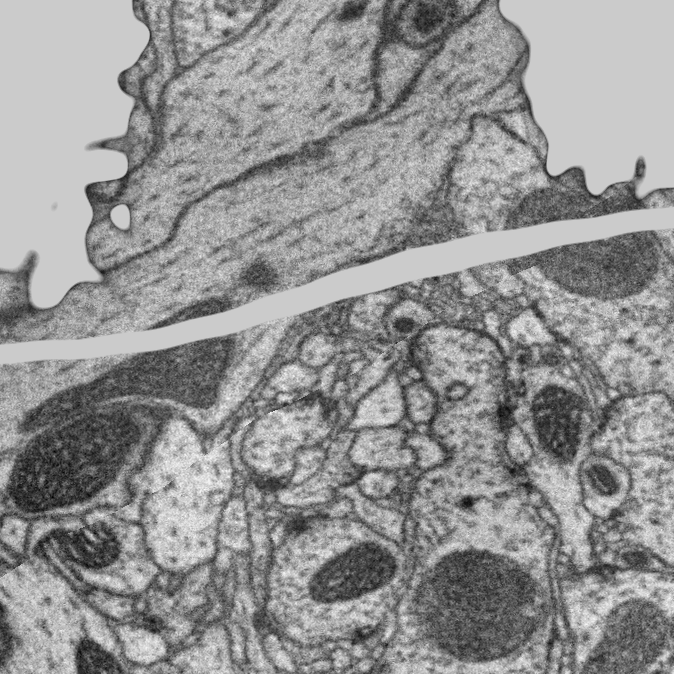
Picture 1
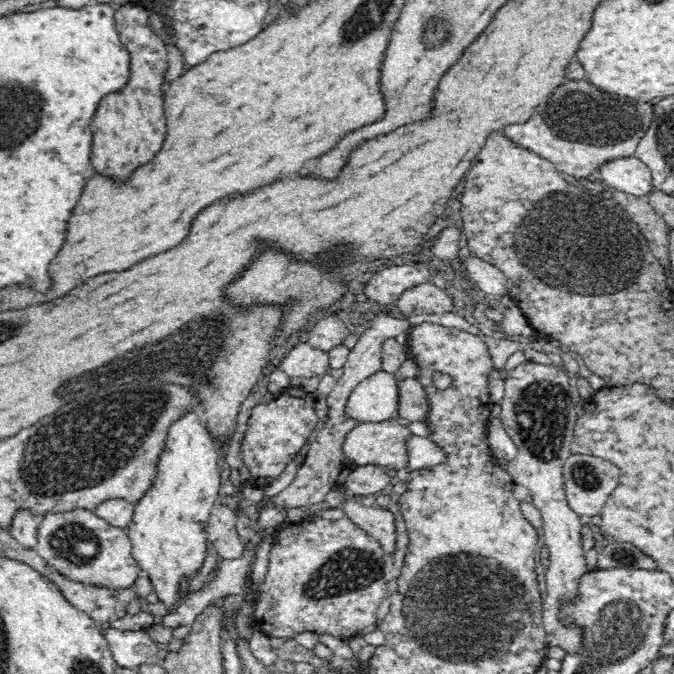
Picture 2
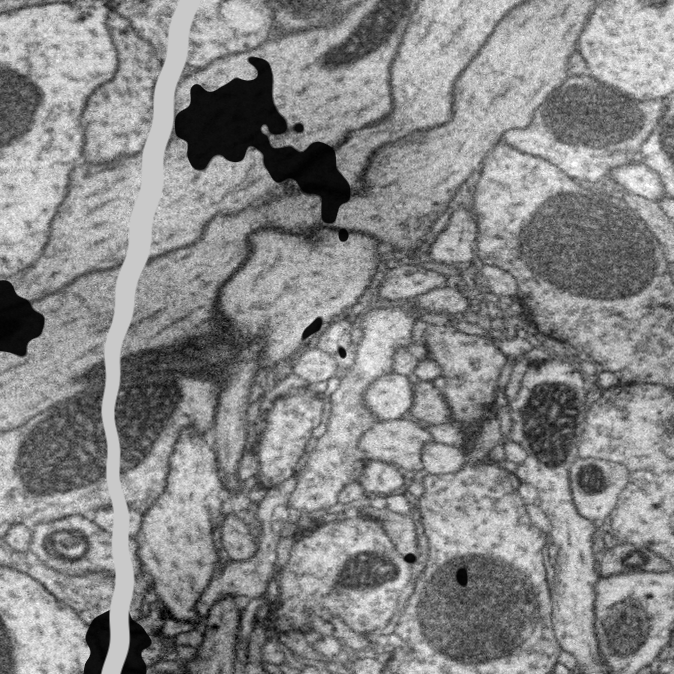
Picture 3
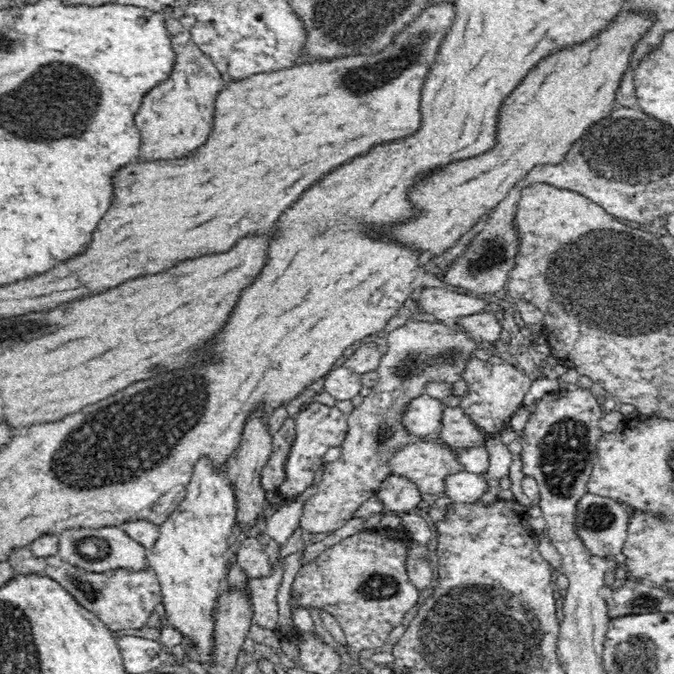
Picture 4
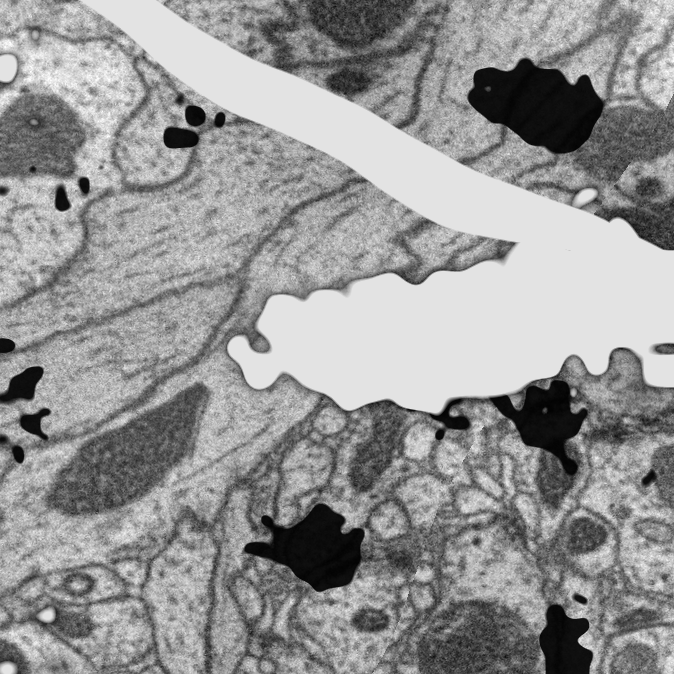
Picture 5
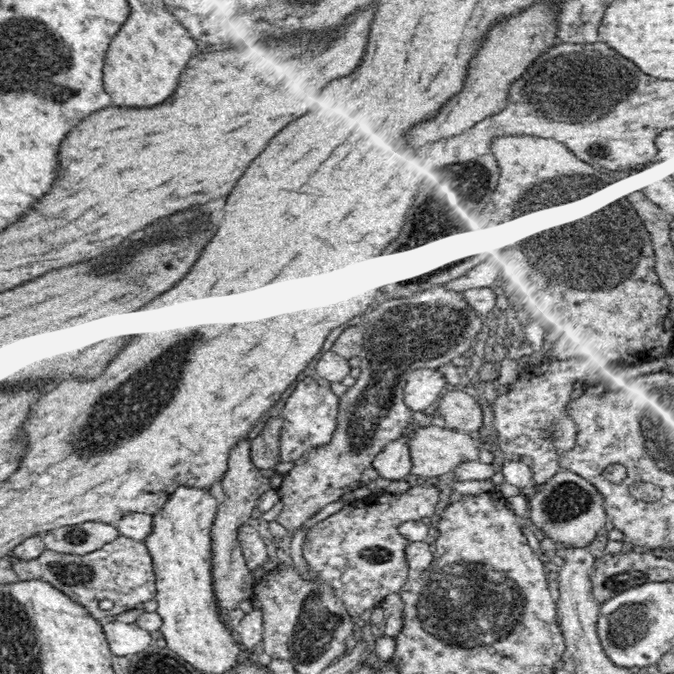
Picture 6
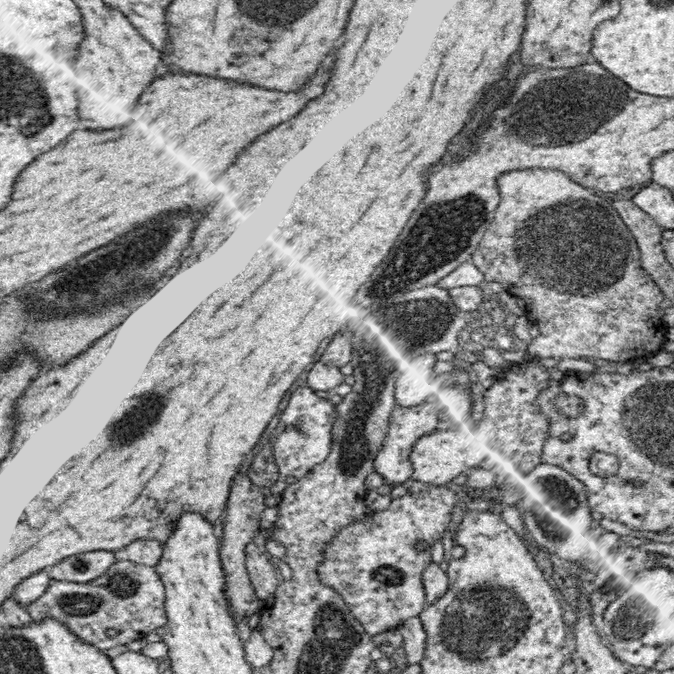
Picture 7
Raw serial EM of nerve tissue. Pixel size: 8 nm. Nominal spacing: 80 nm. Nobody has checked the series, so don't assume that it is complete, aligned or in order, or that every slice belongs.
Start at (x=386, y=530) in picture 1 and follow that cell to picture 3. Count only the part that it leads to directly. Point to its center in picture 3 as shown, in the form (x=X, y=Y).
(x=400, y=527)

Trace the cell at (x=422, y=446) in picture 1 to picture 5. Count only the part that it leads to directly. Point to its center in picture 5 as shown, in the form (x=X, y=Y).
(x=468, y=501)

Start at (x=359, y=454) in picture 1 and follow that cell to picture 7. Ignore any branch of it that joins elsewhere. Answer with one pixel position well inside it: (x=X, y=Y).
(x=436, y=459)

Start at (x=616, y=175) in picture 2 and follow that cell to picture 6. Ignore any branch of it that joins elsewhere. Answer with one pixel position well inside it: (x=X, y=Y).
(x=664, y=191)

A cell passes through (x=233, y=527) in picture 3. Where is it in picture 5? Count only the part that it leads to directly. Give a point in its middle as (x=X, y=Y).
(x=250, y=598)

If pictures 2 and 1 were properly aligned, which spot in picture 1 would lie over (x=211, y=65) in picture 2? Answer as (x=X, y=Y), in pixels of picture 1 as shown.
(x=198, y=67)

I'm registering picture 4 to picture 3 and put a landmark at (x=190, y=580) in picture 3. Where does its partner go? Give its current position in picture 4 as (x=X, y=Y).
(x=198, y=588)

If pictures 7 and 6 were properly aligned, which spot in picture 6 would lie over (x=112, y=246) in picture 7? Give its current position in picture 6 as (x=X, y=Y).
(x=142, y=227)

